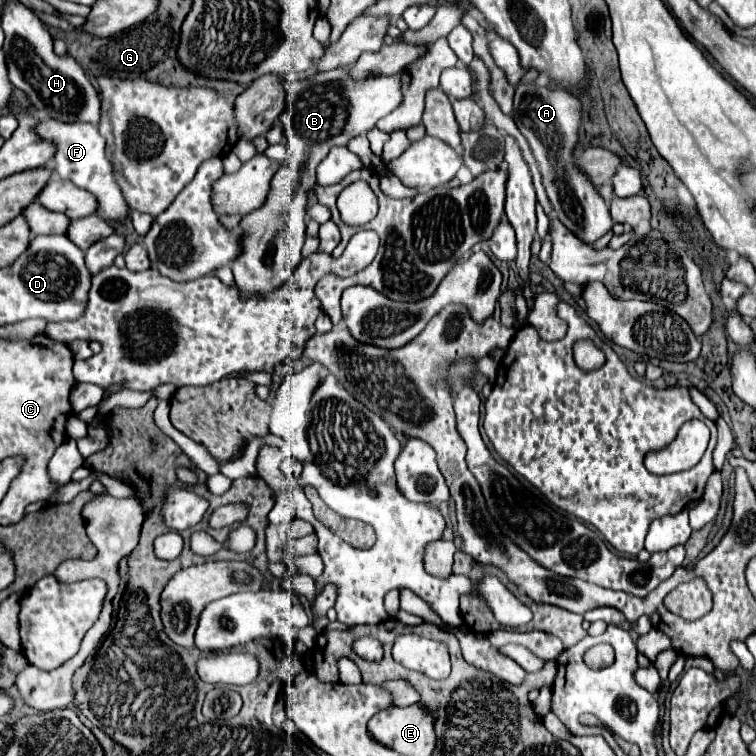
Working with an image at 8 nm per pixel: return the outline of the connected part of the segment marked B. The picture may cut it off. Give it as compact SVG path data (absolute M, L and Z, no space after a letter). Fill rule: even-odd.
M336 68L304 80L286 82L284 88L286 110L280 120L284 124L284 144L290 160L282 164L272 178L272 190L266 204L246 214L240 222L244 252L232 262L232 272L242 298L264 296L284 286L302 260L300 250L306 238L306 192L316 184L316 166L326 158L330 148L346 146L350 138L366 134L382 116L390 114L402 102L400 74L352 80L344 68ZM286 220L292 220L292 228L286 226Z

